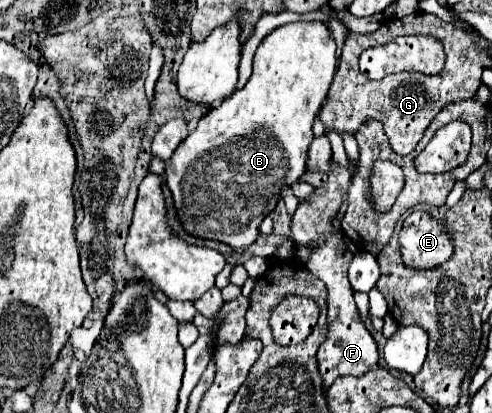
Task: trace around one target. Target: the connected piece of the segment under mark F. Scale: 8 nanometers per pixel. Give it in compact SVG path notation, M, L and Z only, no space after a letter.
M331 160L331 170L327 174L327 182L319 188L315 188L303 202L299 202L293 218L291 218L291 238L297 246L309 246L311 256L305 262L305 268L325 282L327 286L327 340L317 350L317 362L319 372L323 378L325 388L329 388L339 376L361 376L373 366L377 366L379 352L373 336L365 328L365 324L359 318L353 290L347 280L347 270L353 258L353 252L343 242L343 230L341 230L341 218L343 210L347 208L347 186L351 182L351 168L355 168L355 162L349 160L349 166L339 166L335 160Z

